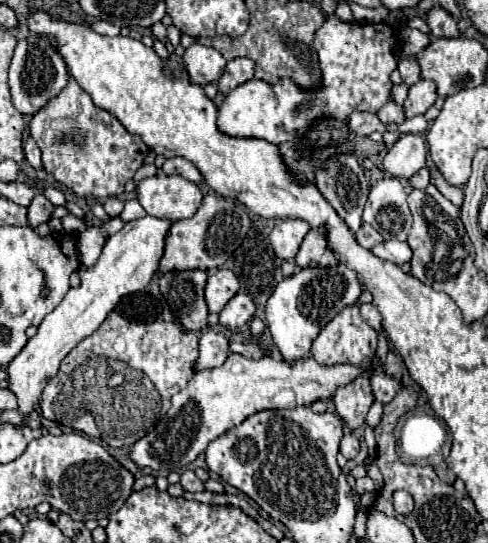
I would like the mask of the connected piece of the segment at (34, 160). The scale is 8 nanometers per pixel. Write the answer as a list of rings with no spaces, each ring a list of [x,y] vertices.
[[[27,135],[23,149],[25,149],[25,157],[27,157],[27,161],[29,161],[35,169],[41,169],[41,167],[43,167],[43,165],[41,165],[41,151],[39,151],[37,143],[31,139],[31,135]]]

